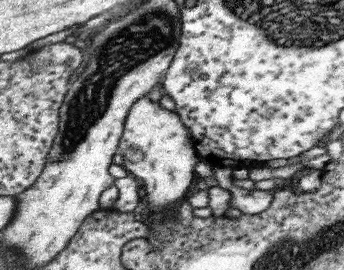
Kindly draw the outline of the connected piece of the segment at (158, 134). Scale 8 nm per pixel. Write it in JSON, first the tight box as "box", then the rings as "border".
{"box":[118,98,200,216],"border":[[[139,98],[132,106],[126,121],[124,136],[118,150],[124,158],[124,168],[143,182],[149,215],[173,216],[173,210],[183,202],[189,188],[197,181],[195,164],[200,162],[192,135],[181,114],[163,108],[151,98]]]}

